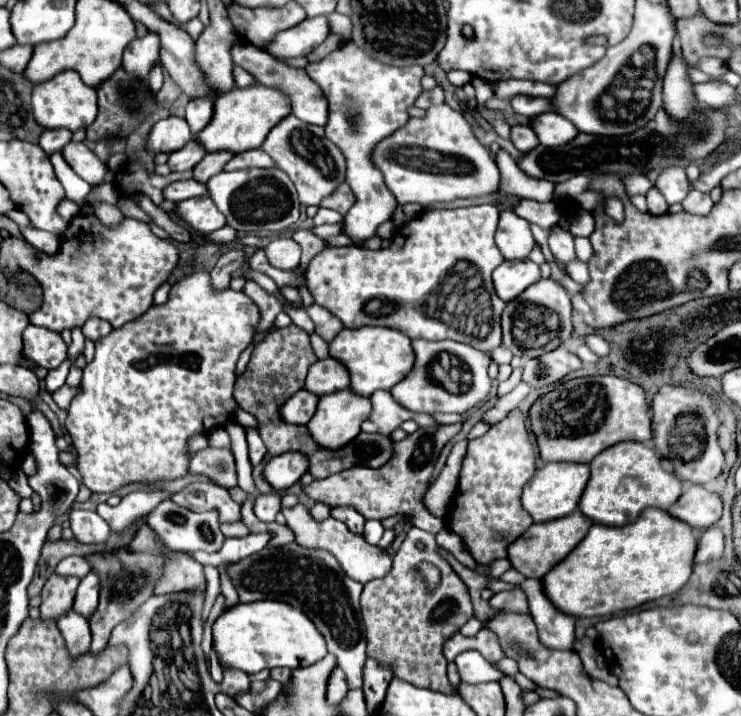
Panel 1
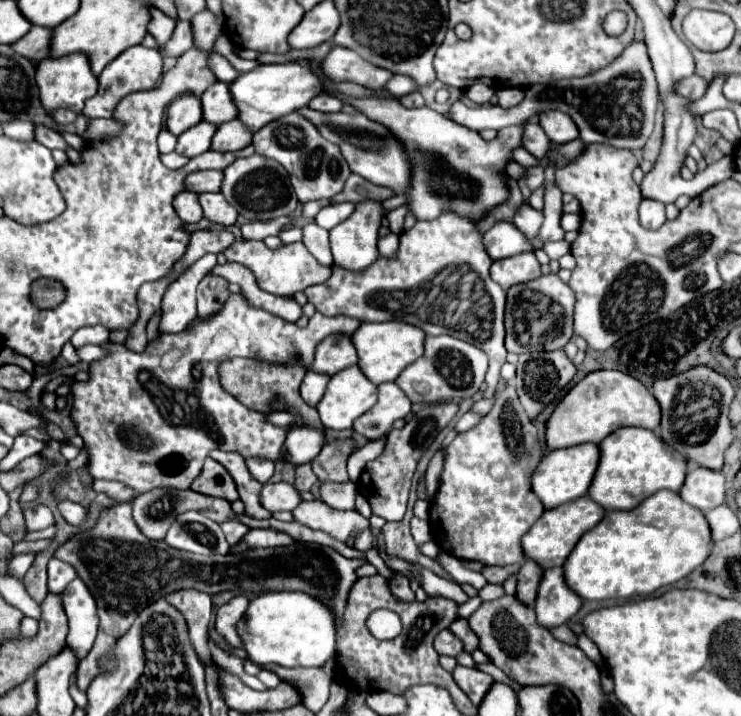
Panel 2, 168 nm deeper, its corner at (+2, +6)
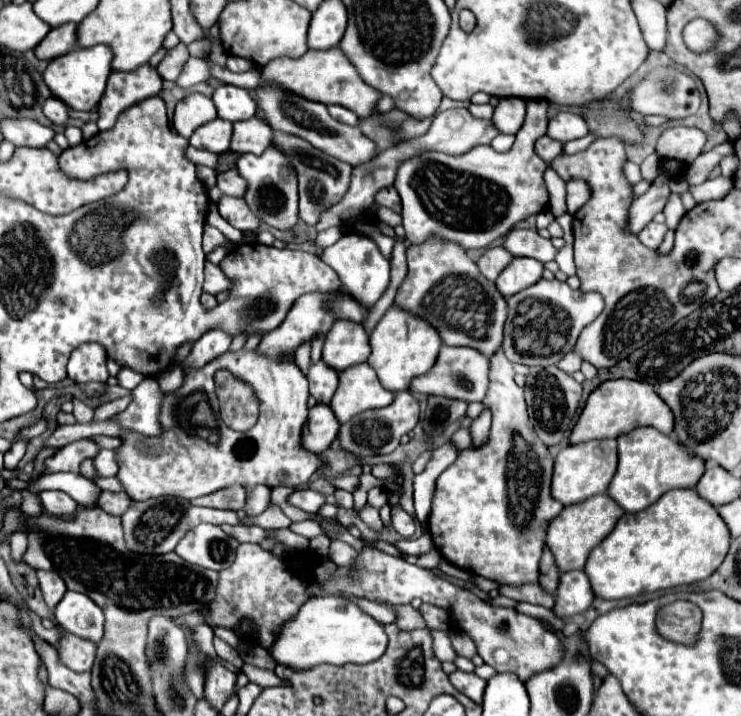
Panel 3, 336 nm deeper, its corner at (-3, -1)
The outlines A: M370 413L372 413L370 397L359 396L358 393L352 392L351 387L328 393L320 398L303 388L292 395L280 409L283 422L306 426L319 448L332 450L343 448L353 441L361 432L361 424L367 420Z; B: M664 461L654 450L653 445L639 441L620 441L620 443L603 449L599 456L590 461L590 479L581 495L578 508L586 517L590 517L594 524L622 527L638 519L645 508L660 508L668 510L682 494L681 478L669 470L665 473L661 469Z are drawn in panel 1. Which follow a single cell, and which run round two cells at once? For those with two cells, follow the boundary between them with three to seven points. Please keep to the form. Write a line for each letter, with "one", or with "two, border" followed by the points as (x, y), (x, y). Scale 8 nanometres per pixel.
A: two, border (319, 398), (316, 409), (306, 423), (306, 426)
B: one

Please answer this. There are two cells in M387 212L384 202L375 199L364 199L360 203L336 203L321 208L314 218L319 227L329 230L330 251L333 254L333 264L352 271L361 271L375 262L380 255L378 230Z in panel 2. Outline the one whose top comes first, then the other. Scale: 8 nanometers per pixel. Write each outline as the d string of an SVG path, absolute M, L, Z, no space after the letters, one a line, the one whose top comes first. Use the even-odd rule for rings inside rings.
M364 199L356 203L353 213L339 225L329 230L330 251L333 254L333 264L352 271L361 271L375 262L380 255L378 243L378 230L381 227L382 219L387 212L384 209L384 202L375 199Z
M343 202L330 204L325 208L321 208L319 213L314 218L314 222L319 227L324 227L324 229L330 230L332 227L339 225L348 219L353 213L356 203Z

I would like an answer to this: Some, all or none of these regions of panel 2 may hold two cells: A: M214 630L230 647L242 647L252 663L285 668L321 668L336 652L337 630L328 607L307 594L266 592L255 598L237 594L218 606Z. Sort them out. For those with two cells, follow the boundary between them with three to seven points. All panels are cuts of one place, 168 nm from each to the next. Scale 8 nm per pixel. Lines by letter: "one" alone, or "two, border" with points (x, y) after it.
A: two, border (250, 598), (242, 617), (235, 624), (235, 629), (242, 646)

